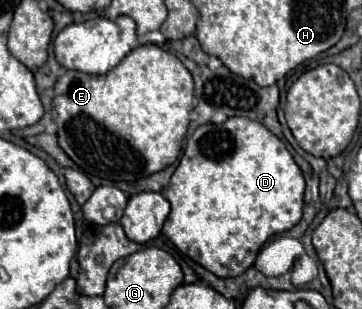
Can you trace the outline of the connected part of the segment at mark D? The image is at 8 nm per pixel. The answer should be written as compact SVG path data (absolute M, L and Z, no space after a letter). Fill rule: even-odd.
M233 116L229 118L227 122L223 124L203 124L199 126L187 140L185 144L185 150L183 150L183 156L179 160L179 166L175 168L173 176L171 176L171 182L167 186L167 192L165 192L165 198L169 200L171 204L171 212L165 220L165 226L163 226L163 234L183 252L187 254L191 260L195 260L197 264L201 264L203 268L207 268L209 272L213 272L215 276L219 278L233 278L233 276L239 276L243 274L249 266L253 266L255 258L257 258L257 252L261 250L261 246L273 238L275 234L283 234L287 230L291 230L299 220L301 220L301 212L303 212L303 192L305 192L305 180L303 180L303 174L299 170L299 166L295 164L293 156L289 154L289 150L285 148L285 144L275 136L271 134L261 122L255 122L251 118L245 118L245 116Z

